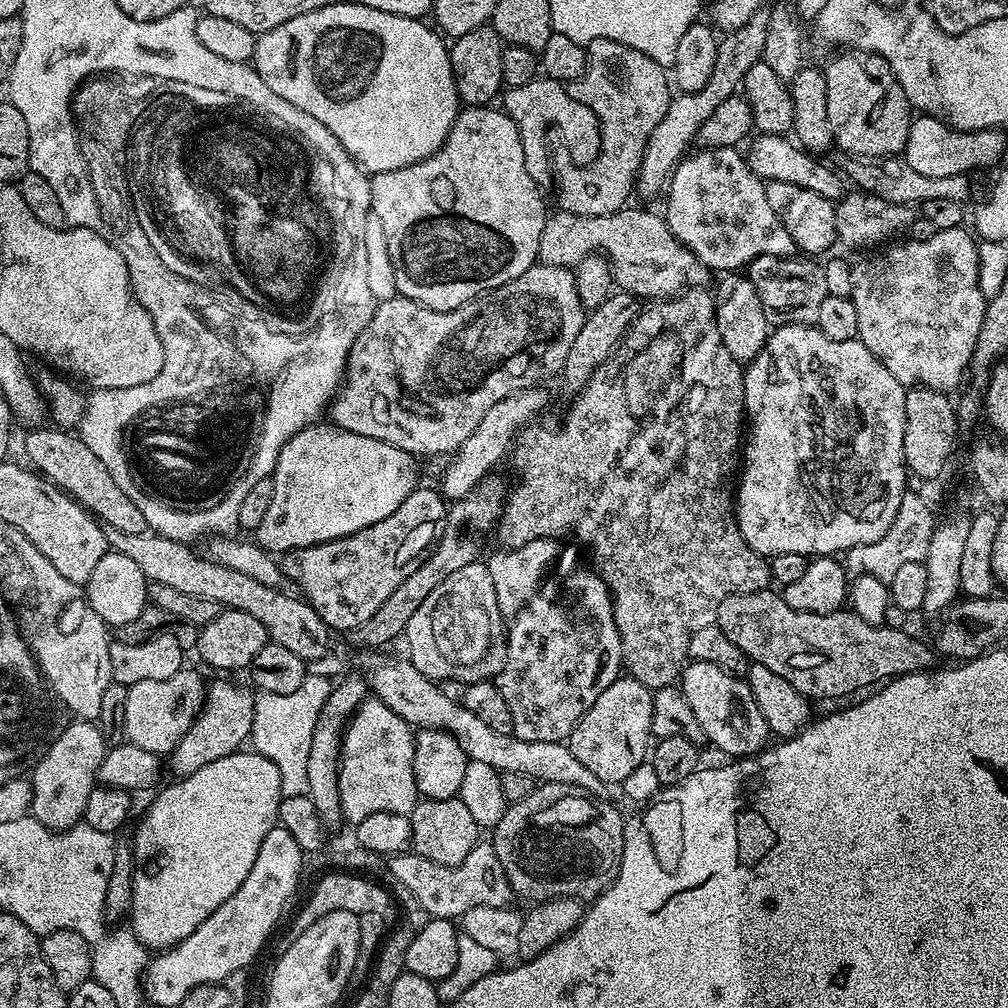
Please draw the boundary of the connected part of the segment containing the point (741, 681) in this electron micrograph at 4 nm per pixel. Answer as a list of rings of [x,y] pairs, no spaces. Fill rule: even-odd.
[[[692,660],[685,663],[678,687],[690,710],[694,710],[694,718],[698,718],[703,739],[708,739],[718,751],[725,752],[728,755],[725,757],[754,756],[769,743],[768,723],[762,718],[762,710],[758,710],[758,702],[743,675],[722,670],[722,666],[714,662]]]

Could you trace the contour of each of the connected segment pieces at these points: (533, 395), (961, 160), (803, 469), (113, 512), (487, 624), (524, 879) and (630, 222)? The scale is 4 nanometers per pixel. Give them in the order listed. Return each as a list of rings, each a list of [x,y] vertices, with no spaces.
[[[526,388],[513,395],[508,395],[500,402],[496,402],[486,410],[485,417],[478,422],[478,427],[473,435],[467,438],[460,449],[451,457],[452,462],[444,472],[441,495],[449,501],[460,500],[476,488],[477,482],[484,479],[495,468],[502,458],[507,455],[515,436],[522,427],[525,427],[536,414],[540,413],[548,402],[544,388]]]
[[[934,114],[917,115],[907,132],[902,159],[912,170],[926,178],[946,178],[967,175],[976,168],[988,168],[996,163],[1006,150],[1007,133],[1003,129],[985,128],[963,132]]]
[[[807,324],[779,325],[779,327],[769,335],[768,341],[764,343],[764,348],[752,361],[750,361],[747,367],[744,368],[744,410],[746,413],[746,439],[742,444],[742,471],[738,476],[738,491],[734,496],[734,511],[736,514],[736,524],[740,528],[742,538],[746,538],[746,542],[759,556],[765,558],[771,558],[778,554],[802,554],[809,558],[832,556],[833,554],[840,554],[854,547],[860,547],[863,544],[878,542],[878,540],[890,530],[890,526],[894,522],[895,514],[898,513],[899,503],[902,502],[902,498],[906,491],[906,485],[904,485],[904,476],[906,477],[906,465],[904,463],[906,386],[902,382],[898,382],[898,378],[894,378],[894,374],[890,374],[890,370],[886,370],[886,366],[882,366],[882,362],[878,357],[874,354],[870,354],[870,350],[859,338],[847,340],[846,342],[834,342],[834,338],[826,338],[826,334],[822,334],[819,328],[815,326],[809,326]]]
[[[36,426],[24,440],[24,452],[28,455],[27,463],[51,484],[57,484],[74,500],[80,501],[89,512],[111,527],[126,534],[142,534],[149,531],[142,510],[130,502],[130,497],[114,482],[114,474],[106,470],[106,465],[98,459],[98,454],[86,446],[86,442],[75,431],[55,426]]]
[[[487,563],[462,566],[462,570],[450,574],[446,582],[434,586],[426,602],[414,610],[414,618],[410,618],[403,639],[408,640],[407,659],[431,680],[457,680],[463,684],[491,681],[504,665],[506,633],[498,610],[498,594],[494,594],[494,578],[490,578]]]
[[[537,783],[533,787],[530,794],[526,794],[526,798],[509,803],[505,807],[504,813],[500,821],[496,823],[496,827],[490,836],[490,843],[494,846],[498,862],[502,862],[502,870],[506,874],[506,878],[510,882],[513,893],[517,897],[525,896],[528,902],[539,902],[542,900],[557,900],[563,896],[570,896],[574,900],[581,902],[591,902],[600,897],[605,890],[611,886],[616,880],[616,875],[620,869],[622,862],[622,850],[624,849],[624,826],[625,817],[620,817],[620,812],[612,804],[600,800],[599,795],[591,792],[584,792],[578,786],[566,786],[565,784],[541,784]]]
[[[625,206],[620,209],[619,212],[610,214],[609,216],[579,216],[578,214],[570,214],[569,212],[562,212],[559,210],[553,211],[552,216],[549,215],[545,219],[544,225],[542,226],[542,238],[538,238],[538,250],[540,255],[538,257],[539,263],[549,264],[550,266],[562,266],[563,268],[572,268],[582,258],[591,256],[593,254],[600,254],[608,257],[608,263],[612,265],[612,279],[623,291],[632,293],[637,298],[643,298],[643,296],[652,296],[648,298],[671,298],[686,288],[698,288],[707,285],[709,282],[708,276],[710,277],[710,269],[691,252],[682,242],[678,242],[678,238],[674,238],[674,234],[668,228],[668,223],[665,222],[663,215],[657,214],[656,216],[652,212],[643,212],[640,208],[632,208],[633,206]]]

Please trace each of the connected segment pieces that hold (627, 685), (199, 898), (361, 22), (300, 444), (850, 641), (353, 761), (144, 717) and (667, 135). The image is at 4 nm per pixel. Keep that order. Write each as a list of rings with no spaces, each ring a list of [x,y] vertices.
[[[621,675],[620,679],[610,682],[610,686],[602,690],[598,702],[582,714],[569,734],[566,743],[574,758],[598,774],[605,786],[620,786],[640,764],[645,763],[653,739],[652,694],[653,689],[642,686],[642,682],[634,677]]]
[[[255,750],[231,752],[226,758],[218,758],[218,762],[210,762],[210,766],[202,766],[202,770],[194,770],[190,775],[177,779],[175,782],[177,784],[172,784],[162,792],[155,793],[157,794],[156,801],[149,806],[148,813],[141,818],[140,825],[136,828],[136,840],[134,839],[136,869],[132,875],[134,894],[132,895],[130,927],[149,950],[167,950],[175,947],[176,944],[181,944],[186,937],[194,934],[194,930],[198,930],[198,926],[202,926],[202,922],[206,922],[206,918],[210,918],[210,914],[214,914],[214,910],[218,910],[218,906],[222,906],[222,902],[226,902],[226,898],[234,894],[234,890],[238,890],[238,886],[242,886],[242,882],[246,882],[246,874],[250,874],[250,866],[254,866],[254,858],[258,858],[258,850],[262,850],[262,841],[266,839],[266,834],[270,834],[272,828],[277,827],[280,815],[282,799],[280,771],[278,766],[274,766],[274,762],[270,762],[270,758],[266,758]]]
[[[333,2],[330,6],[322,6],[306,14],[298,14],[298,18],[290,18],[290,22],[282,22],[282,26],[274,26],[274,30],[259,33],[256,37],[254,66],[258,74],[262,74],[262,82],[266,82],[266,86],[270,86],[274,94],[286,98],[286,102],[298,106],[298,110],[306,110],[306,114],[318,118],[318,122],[322,122],[322,126],[326,126],[326,130],[330,130],[330,134],[334,134],[334,138],[342,142],[344,149],[352,155],[352,159],[364,169],[365,173],[375,174],[405,168],[418,160],[426,159],[442,147],[444,139],[450,134],[452,123],[456,121],[456,113],[462,108],[462,101],[456,92],[452,73],[449,45],[445,43],[441,33],[435,27],[427,28],[424,23],[423,19],[415,20],[398,14],[386,14],[386,10],[374,10],[370,6],[362,6],[359,2],[352,2],[352,4]]]
[[[331,422],[309,424],[294,434],[278,454],[276,468],[270,477],[274,495],[259,528],[255,529],[255,539],[261,548],[273,554],[283,554],[366,530],[366,526],[374,526],[374,522],[382,522],[382,518],[394,514],[394,510],[398,510],[398,506],[402,506],[402,502],[406,502],[408,495],[418,487],[416,464],[417,457],[398,446],[390,446],[390,442],[354,434]]]
[[[772,591],[728,596],[718,606],[714,623],[748,655],[751,663],[774,670],[778,678],[786,678],[794,690],[813,701],[836,700],[859,688],[871,689],[897,676],[930,672],[937,667],[935,647],[928,642],[923,644],[918,637],[911,636],[911,631],[890,629],[884,623],[862,622],[850,610],[830,614],[794,610],[794,606],[786,606],[779,591]]]
[[[365,699],[348,721],[340,749],[340,801],[344,820],[354,826],[362,818],[370,818],[370,814],[411,813],[418,799],[415,758],[413,725],[394,714],[382,701]]]
[[[191,666],[180,669],[178,674],[171,678],[162,678],[162,682],[134,682],[128,685],[126,694],[126,726],[124,735],[127,743],[134,746],[142,746],[144,750],[150,750],[157,754],[170,754],[178,746],[178,742],[190,730],[190,726],[196,721],[201,708],[204,706],[206,695],[206,680],[203,680]]]
[[[767,7],[760,8],[750,22],[736,32],[729,32],[717,43],[716,57],[714,58],[714,71],[706,81],[702,90],[687,94],[673,95],[666,114],[662,114],[662,122],[654,126],[654,132],[646,142],[642,154],[640,168],[636,171],[634,192],[640,196],[656,196],[665,191],[666,185],[672,175],[673,168],[684,159],[688,142],[694,140],[700,132],[702,122],[726,102],[726,98],[737,95],[741,91],[744,78],[750,66],[761,63],[766,46],[766,30],[770,26],[770,11]]]

